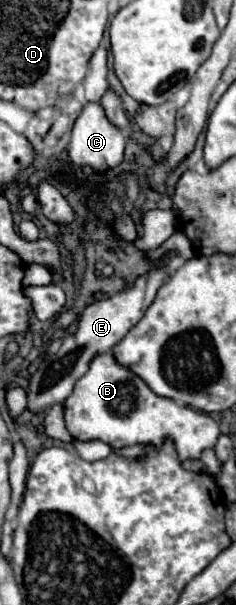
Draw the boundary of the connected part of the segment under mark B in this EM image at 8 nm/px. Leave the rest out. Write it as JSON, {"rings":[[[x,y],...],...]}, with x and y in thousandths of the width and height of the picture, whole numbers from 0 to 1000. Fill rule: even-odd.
{"rings":[[[470,582],[411,588],[386,608],[318,635],[309,651],[267,664],[275,701],[318,727],[428,727],[470,740],[572,734],[682,737],[708,724],[742,734],[758,760],[843,760],[869,740],[903,740],[928,704],[869,681],[758,671],[733,661],[657,655],[640,641],[538,605],[504,602]]]}

